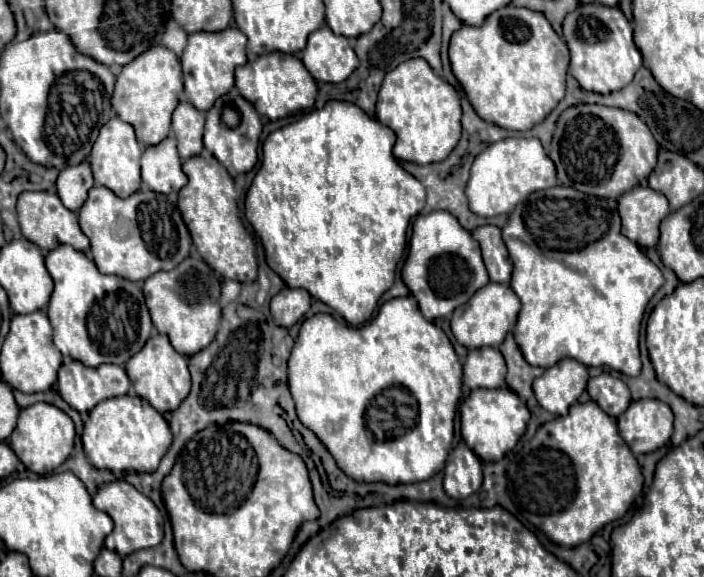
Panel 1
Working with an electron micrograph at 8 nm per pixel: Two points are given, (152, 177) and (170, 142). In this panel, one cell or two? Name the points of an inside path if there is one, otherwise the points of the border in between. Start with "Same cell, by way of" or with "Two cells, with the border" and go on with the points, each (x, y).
Same cell, by way of (151, 174)

